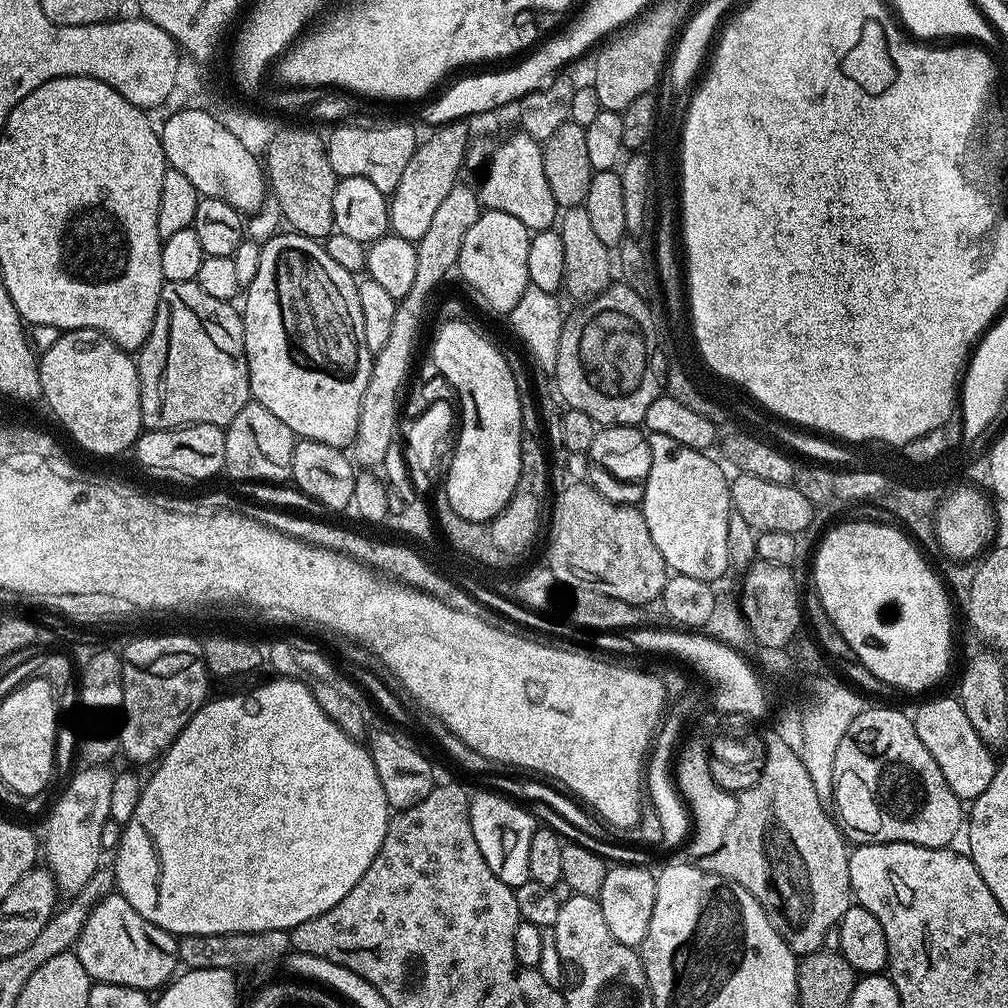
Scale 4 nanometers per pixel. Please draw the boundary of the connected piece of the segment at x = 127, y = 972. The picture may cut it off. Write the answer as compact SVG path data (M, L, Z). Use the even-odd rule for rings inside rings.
M119 894L107 896L92 911L75 942L74 951L93 981L141 990L163 989L177 975L180 964L177 937L144 920L142 914Z

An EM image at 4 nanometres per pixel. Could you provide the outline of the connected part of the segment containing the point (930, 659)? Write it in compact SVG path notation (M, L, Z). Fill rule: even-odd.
M852 520L830 529L816 552L814 592L842 638L846 638L851 655L864 663L866 671L904 692L920 692L934 687L948 672L948 659L952 656L952 608L939 578L924 561L925 553L896 528L872 520Z

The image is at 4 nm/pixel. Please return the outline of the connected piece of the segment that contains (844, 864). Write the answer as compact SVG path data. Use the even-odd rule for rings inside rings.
M773 735L771 740L767 741L766 751L762 756L764 769L751 785L752 796L744 796L744 804L739 802L740 820L736 820L736 828L732 828L732 836L728 836L728 848L724 848L724 852L700 858L698 867L704 872L738 882L738 886L745 888L760 903L774 930L778 930L783 936L786 946L790 946L797 957L803 958L823 949L826 934L839 925L840 919L850 907L850 848L846 843L845 833L838 827L830 812L828 817L828 812L824 809L827 808L825 801L818 798L818 790L814 790L814 782L806 772L799 751L778 735Z

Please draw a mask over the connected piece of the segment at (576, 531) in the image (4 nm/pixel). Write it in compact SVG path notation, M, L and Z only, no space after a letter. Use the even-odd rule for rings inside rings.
M588 482L565 485L557 496L555 493L550 508L552 525L546 528L546 567L552 571L553 581L557 585L569 584L572 590L585 588L622 602L651 605L651 600L663 593L670 569L650 538L643 511L610 502Z

